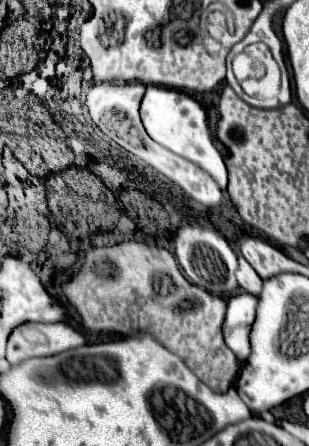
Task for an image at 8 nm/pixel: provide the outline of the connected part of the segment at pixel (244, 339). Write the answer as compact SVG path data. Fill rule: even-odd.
M236 294L228 300L226 316L222 324L226 346L236 346L236 354L240 354L240 360L244 362L250 354L250 342L248 332L254 322L254 310L256 310L256 298L252 294Z

